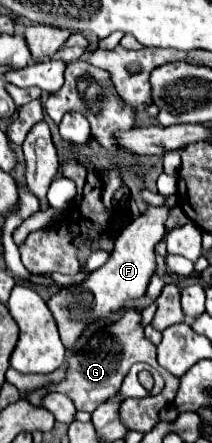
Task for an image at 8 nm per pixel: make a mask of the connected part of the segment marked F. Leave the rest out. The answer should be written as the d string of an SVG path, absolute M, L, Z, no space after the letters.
M168 195L166 205L162 207L148 205L148 209L140 217L132 219L128 227L120 233L110 259L102 267L92 271L82 283L64 285L58 289L58 293L48 297L48 309L52 311L56 319L56 325L66 349L72 349L78 343L78 339L82 337L88 325L92 325L98 319L120 313L126 305L130 305L132 301L140 299L146 293L150 277L154 275L154 269L156 269L154 245L162 239L162 233L166 229L164 227L166 217L176 205L178 205L176 195Z

